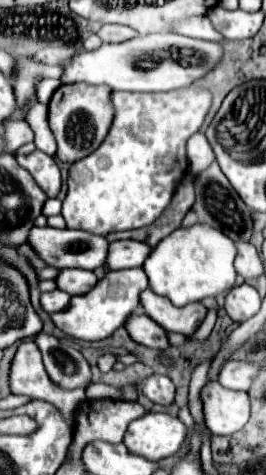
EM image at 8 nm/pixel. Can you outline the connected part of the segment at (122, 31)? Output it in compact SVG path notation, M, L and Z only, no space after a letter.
M104 24L98 32L96 32L104 42L124 42L124 40L130 40L136 34L136 30L128 28L128 26L122 26L122 24Z

